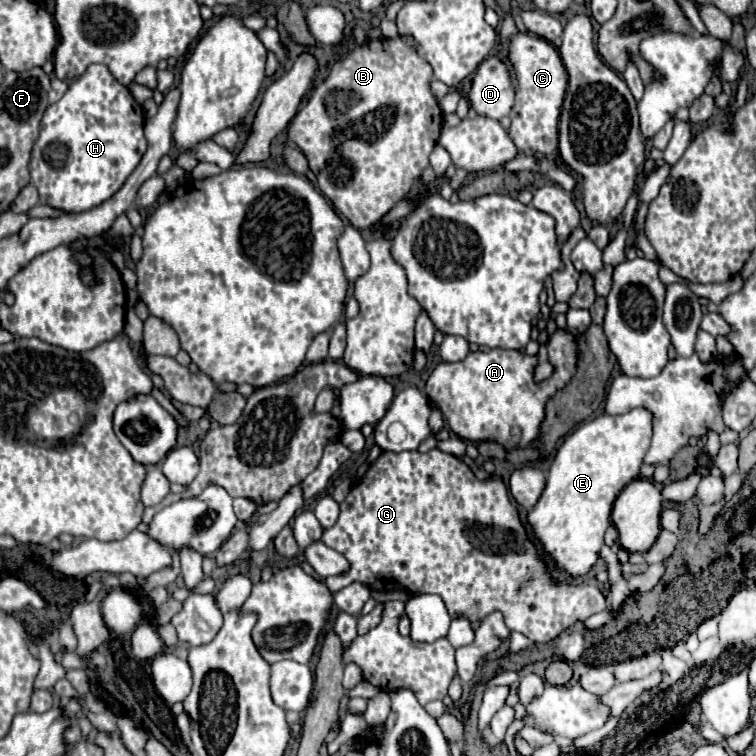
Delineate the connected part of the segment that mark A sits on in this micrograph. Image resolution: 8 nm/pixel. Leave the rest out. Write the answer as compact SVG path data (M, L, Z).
M556 328L548 340L548 360L554 366L550 378L534 382L534 368L538 356L528 356L518 350L470 352L460 362L438 364L428 382L426 394L430 402L442 412L444 420L466 442L498 442L506 452L528 448L540 438L540 424L544 420L546 402L570 384L576 374L578 346L568 330Z

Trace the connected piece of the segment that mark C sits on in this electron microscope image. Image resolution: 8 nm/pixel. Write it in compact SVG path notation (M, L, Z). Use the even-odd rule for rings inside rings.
M518 32L510 38L506 62L514 68L516 76L516 100L510 110L508 136L522 152L556 154L558 152L558 120L568 86L568 72L560 60L558 50L536 36Z

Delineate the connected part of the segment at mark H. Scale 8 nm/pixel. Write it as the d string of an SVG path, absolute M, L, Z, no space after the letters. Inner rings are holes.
M92 64L84 76L70 84L68 92L54 104L50 104L42 116L40 136L32 148L30 160L30 176L40 194L40 204L48 204L52 208L64 212L86 212L110 196L114 196L124 180L132 174L146 152L144 138L144 110L132 98L126 86L122 86L104 64Z

